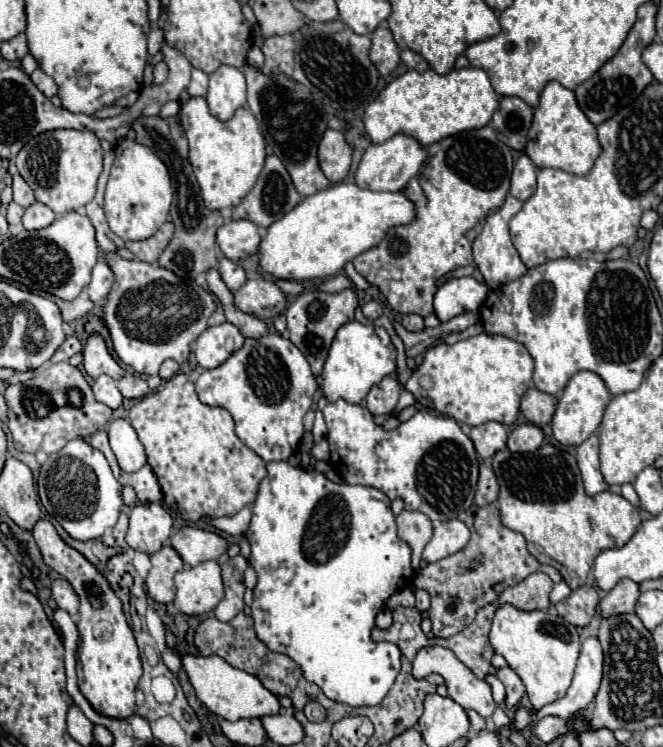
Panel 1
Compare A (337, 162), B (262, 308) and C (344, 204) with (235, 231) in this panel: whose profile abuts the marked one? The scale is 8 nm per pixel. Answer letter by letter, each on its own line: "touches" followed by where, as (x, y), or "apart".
A: apart
B: apart
C: touches (259, 244)

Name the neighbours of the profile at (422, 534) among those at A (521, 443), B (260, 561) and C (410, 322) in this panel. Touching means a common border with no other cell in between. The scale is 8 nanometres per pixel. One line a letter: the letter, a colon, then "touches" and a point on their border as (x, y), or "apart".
A: apart
B: touches (411, 552)
C: apart

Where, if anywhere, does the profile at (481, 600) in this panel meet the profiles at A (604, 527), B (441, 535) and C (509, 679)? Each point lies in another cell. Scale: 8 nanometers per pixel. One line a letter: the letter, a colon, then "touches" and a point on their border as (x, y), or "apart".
A: touches (526, 544)
B: touches (460, 549)
C: apart

